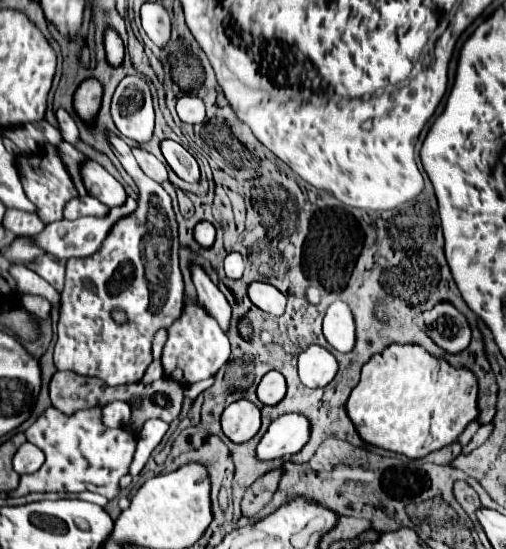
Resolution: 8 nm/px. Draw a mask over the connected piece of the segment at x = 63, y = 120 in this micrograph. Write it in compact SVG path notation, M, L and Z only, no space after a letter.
M58 109L56 111L56 121L58 121L58 131L60 131L62 139L72 143L72 145L76 145L76 141L78 141L78 127L76 127L72 115L66 113L64 109Z

